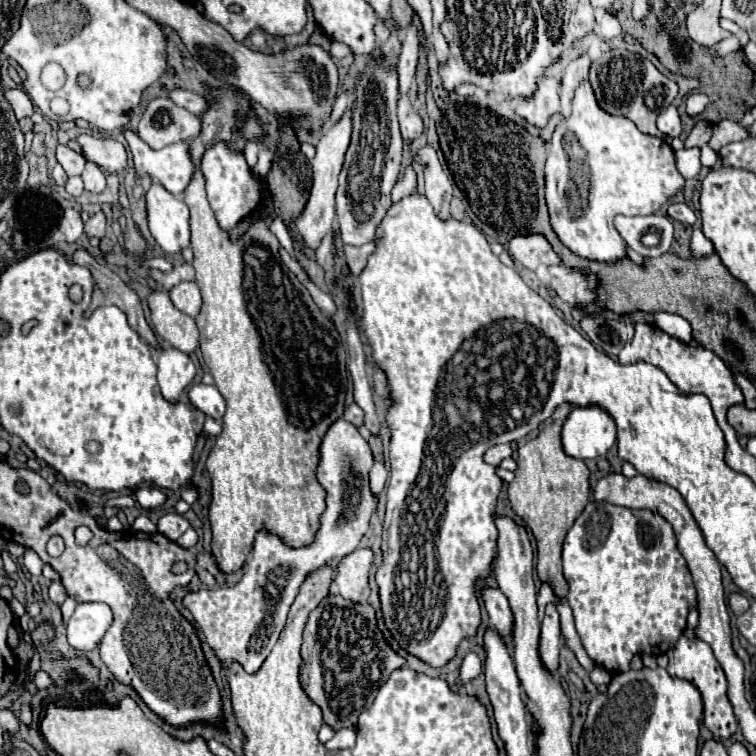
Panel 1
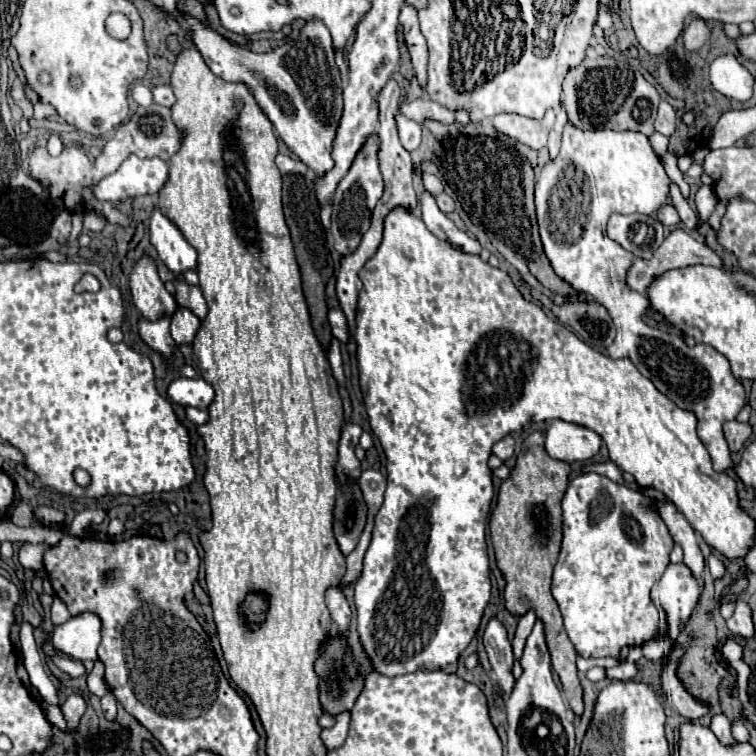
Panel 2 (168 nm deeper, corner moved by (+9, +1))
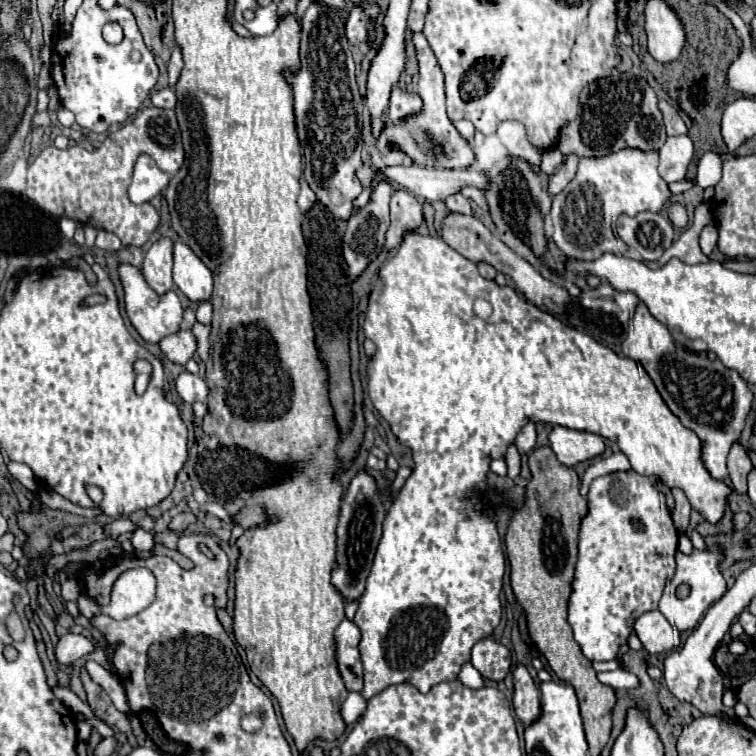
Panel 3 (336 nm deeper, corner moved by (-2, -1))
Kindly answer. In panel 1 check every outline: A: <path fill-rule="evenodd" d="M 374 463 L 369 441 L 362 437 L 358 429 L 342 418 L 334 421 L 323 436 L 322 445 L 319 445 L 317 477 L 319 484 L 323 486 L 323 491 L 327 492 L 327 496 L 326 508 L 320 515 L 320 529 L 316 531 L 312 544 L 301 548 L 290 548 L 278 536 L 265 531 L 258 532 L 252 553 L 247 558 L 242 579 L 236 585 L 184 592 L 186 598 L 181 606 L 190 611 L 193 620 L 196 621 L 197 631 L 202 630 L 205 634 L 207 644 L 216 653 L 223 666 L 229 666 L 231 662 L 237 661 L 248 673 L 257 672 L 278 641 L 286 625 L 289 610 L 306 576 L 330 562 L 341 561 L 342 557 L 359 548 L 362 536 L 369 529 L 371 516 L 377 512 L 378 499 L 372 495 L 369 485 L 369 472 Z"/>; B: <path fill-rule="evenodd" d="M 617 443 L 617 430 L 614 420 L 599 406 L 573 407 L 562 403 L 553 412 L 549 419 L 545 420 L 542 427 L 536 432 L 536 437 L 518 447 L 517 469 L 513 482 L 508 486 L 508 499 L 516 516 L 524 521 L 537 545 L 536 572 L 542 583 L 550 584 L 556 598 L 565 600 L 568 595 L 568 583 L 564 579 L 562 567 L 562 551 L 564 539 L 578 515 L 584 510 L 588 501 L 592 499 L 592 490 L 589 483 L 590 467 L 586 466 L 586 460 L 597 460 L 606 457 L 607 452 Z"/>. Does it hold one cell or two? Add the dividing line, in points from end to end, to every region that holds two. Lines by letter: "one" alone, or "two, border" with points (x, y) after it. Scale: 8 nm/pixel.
A: one
B: two, border (572, 406), (561, 426), (561, 448), (571, 457), (577, 457), (584, 461)

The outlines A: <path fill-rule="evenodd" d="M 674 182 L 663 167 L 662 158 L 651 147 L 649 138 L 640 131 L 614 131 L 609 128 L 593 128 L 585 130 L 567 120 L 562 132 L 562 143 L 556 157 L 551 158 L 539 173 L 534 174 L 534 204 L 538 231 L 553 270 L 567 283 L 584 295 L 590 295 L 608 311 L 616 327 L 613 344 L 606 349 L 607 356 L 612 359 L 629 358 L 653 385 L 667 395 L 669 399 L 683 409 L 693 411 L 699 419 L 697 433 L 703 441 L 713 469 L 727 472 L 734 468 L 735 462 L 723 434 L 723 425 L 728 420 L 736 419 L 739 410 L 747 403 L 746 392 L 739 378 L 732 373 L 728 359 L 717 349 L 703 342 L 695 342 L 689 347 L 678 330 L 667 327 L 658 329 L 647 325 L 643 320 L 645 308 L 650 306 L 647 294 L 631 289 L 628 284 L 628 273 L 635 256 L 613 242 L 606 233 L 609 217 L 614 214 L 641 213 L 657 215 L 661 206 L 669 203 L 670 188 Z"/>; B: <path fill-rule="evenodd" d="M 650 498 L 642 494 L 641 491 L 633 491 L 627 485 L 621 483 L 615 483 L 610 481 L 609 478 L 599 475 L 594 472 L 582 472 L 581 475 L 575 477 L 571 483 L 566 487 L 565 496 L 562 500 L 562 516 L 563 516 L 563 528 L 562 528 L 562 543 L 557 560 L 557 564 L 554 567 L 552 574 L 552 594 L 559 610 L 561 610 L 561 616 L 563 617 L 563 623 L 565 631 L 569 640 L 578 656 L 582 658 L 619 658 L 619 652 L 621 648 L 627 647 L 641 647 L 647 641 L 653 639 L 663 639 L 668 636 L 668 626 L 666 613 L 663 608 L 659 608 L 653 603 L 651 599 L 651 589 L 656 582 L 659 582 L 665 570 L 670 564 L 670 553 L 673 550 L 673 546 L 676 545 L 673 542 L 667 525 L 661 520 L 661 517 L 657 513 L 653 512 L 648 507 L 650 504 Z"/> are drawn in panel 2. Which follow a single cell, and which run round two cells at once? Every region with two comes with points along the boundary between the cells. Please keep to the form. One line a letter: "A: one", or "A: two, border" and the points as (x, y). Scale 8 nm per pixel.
A: one
B: one

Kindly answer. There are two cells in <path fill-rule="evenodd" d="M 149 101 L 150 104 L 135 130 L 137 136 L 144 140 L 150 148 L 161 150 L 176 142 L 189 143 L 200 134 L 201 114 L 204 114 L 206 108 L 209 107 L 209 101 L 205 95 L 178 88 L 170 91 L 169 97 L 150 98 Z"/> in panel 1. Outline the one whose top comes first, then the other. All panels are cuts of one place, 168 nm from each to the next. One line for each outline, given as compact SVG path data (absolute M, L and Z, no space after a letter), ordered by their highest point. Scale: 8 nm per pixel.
M180 88L170 91L169 98L180 108L185 108L188 112L192 112L192 114L199 117L209 107L209 101L205 95Z
M169 97L150 98L149 101L135 130L150 148L161 150L176 142L189 143L200 134L201 117L180 108Z

